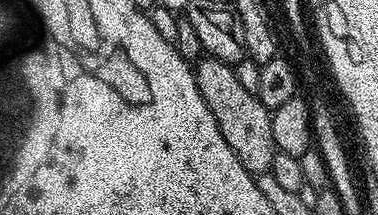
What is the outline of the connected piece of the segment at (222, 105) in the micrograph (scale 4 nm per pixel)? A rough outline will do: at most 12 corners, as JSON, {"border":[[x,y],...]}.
{"border":[[204,55],[197,90],[221,138],[252,174],[277,151],[272,109],[234,67]]}

